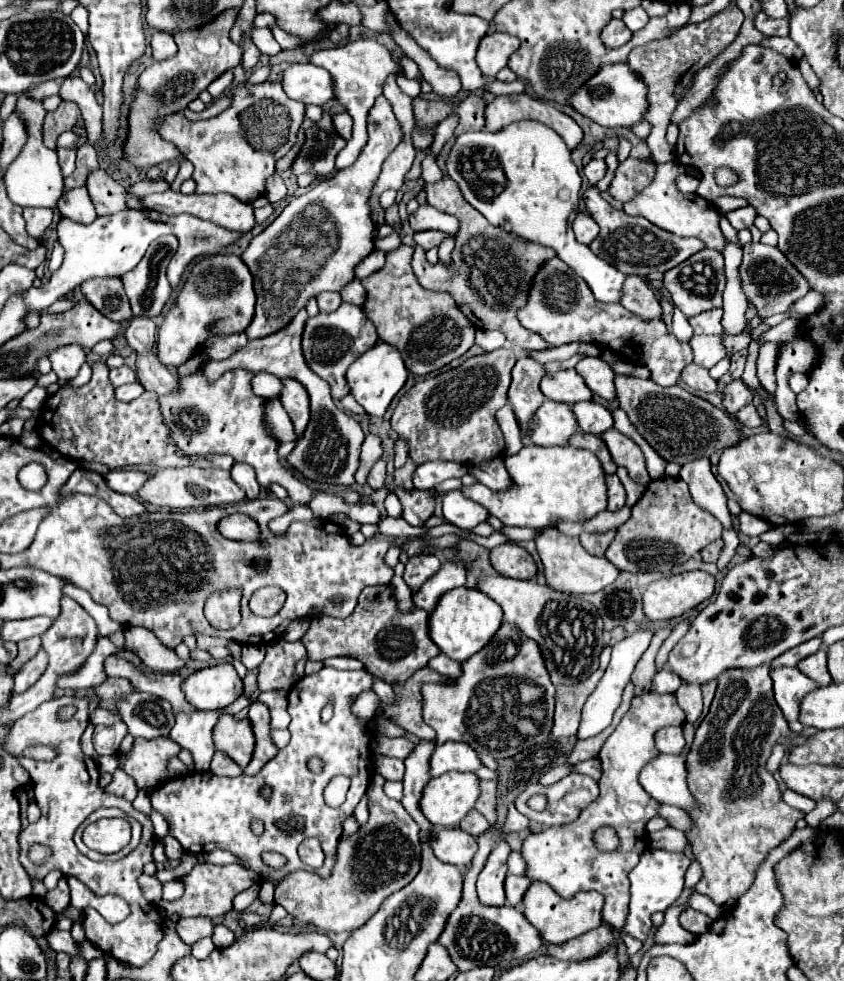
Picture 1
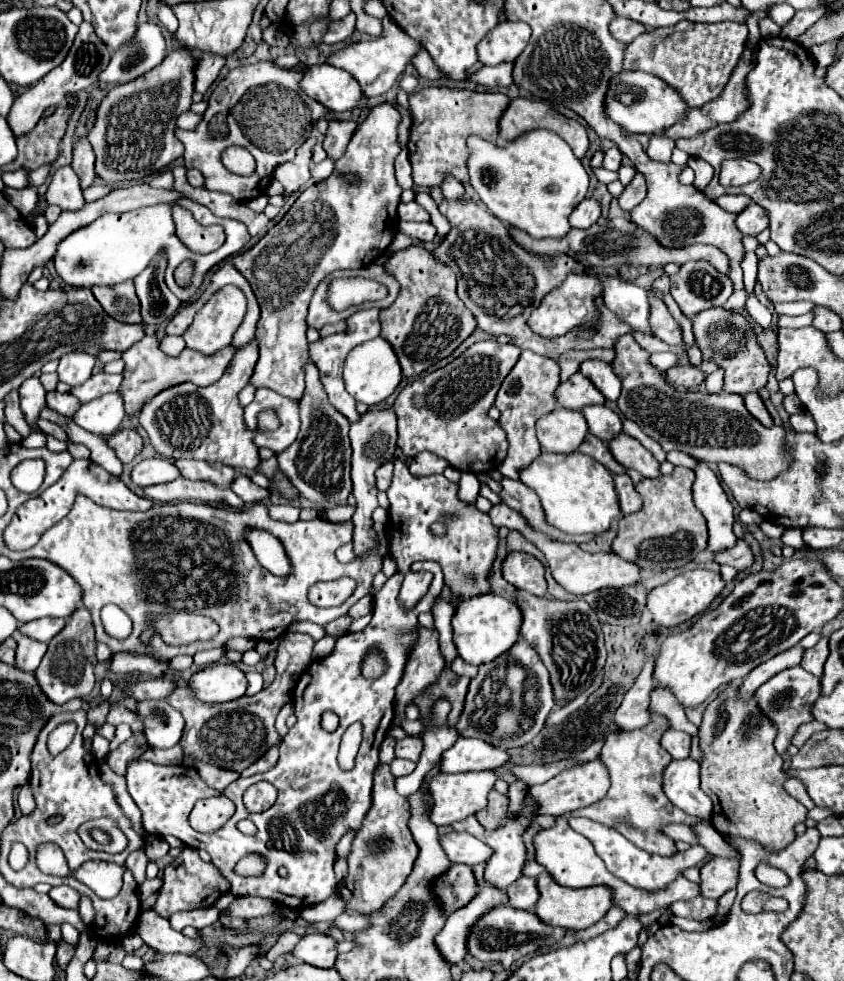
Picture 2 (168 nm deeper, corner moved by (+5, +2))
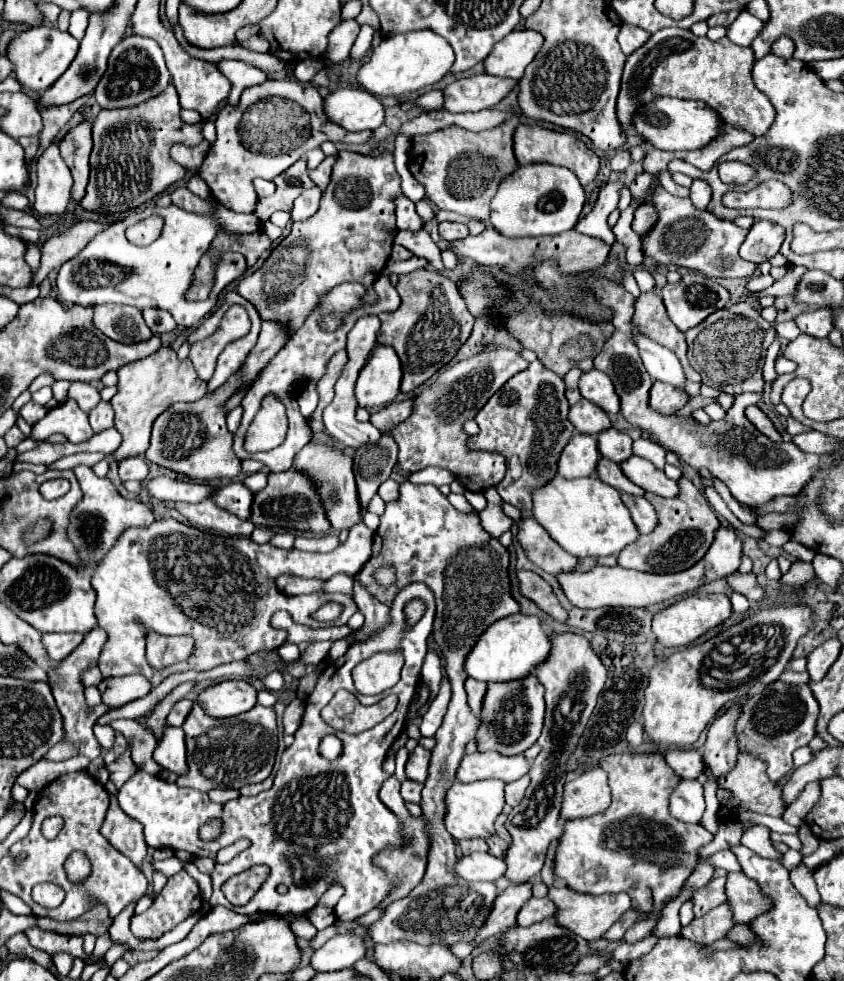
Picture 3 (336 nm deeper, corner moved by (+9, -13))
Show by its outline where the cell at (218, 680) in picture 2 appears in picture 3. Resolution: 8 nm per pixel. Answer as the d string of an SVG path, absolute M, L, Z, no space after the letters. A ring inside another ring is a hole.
M226 680L206 686L196 702L208 716L228 718L248 712L256 704L256 690L244 680Z

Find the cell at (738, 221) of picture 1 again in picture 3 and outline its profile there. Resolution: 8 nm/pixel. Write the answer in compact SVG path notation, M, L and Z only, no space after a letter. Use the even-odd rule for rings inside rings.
M756 220L746 240L740 246L740 256L748 262L760 264L770 260L784 240L784 228L766 220Z

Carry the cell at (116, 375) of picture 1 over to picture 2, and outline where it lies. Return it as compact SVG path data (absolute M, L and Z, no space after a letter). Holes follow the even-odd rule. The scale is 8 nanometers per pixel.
M98 373L92 375L86 383L72 387L72 395L76 395L82 403L90 403L96 397L102 397L106 393L118 391L122 381L122 375L108 375L108 373Z

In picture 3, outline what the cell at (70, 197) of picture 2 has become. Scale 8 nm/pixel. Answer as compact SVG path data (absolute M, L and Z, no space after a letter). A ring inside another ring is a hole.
M52 144L36 164L38 186L34 210L38 216L58 216L68 210L72 192L72 174L58 154L58 146Z

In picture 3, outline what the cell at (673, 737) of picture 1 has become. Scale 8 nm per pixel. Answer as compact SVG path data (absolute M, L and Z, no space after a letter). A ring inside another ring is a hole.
M672 748L672 750L664 750L662 752L666 764L680 776L686 780L694 780L698 778L698 774L702 774L704 770L704 760L700 756L698 750L692 748Z

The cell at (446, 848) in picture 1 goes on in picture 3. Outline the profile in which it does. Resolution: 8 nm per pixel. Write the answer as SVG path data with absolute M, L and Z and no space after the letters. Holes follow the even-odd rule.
M474 852L468 856L458 858L454 864L454 870L464 880L484 880L484 882L496 882L506 872L504 858L496 858L488 852Z

